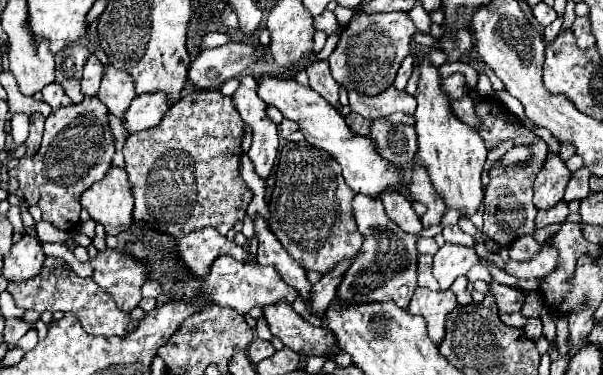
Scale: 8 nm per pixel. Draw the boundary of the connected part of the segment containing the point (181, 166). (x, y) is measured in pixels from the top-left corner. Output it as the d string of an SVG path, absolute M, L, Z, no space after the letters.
M217 89L189 93L165 113L159 125L131 133L123 145L123 157L135 199L133 217L155 225L155 229L163 229L173 237L183 237L201 227L215 227L221 235L227 235L235 221L245 217L247 205L253 199L253 191L239 173L243 135L245 123L233 105L233 97L227 97Z

